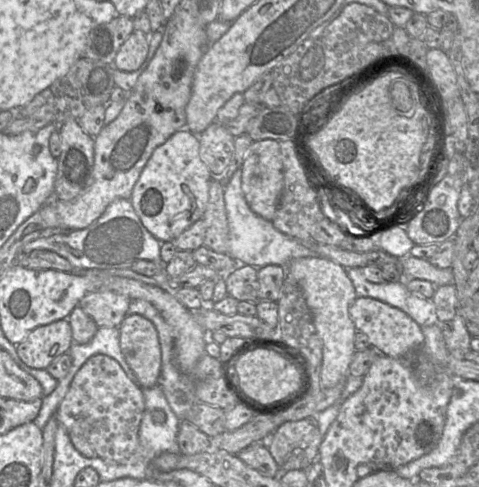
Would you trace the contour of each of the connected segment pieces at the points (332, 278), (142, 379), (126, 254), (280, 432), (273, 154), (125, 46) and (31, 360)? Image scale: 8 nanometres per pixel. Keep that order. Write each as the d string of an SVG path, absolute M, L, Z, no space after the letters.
M321 256L293 259L286 265L286 270L300 287L322 342L321 387L331 388L347 379L356 352L354 337L357 330L349 315L349 306L357 298L355 288L345 267Z
M139 314L127 315L119 325L120 348L141 388L157 384L161 373L161 348L153 323Z
M117 198L87 228L31 241L22 247L21 253L28 254L34 250L50 250L67 259L76 270L130 269L132 264L138 260L161 261L161 243L142 224L130 200Z
M308 417L282 423L265 444L280 470L297 470L318 461L323 438L314 417Z
M273 139L253 141L246 152L241 170L241 187L246 202L254 213L271 221L284 187L279 141Z
M134 31L120 47L113 61L115 67L122 71L136 71L148 55L152 32Z
M59 319L32 330L28 336L16 345L16 351L23 363L35 369L46 369L58 356L67 353L73 344L72 329L67 319Z

